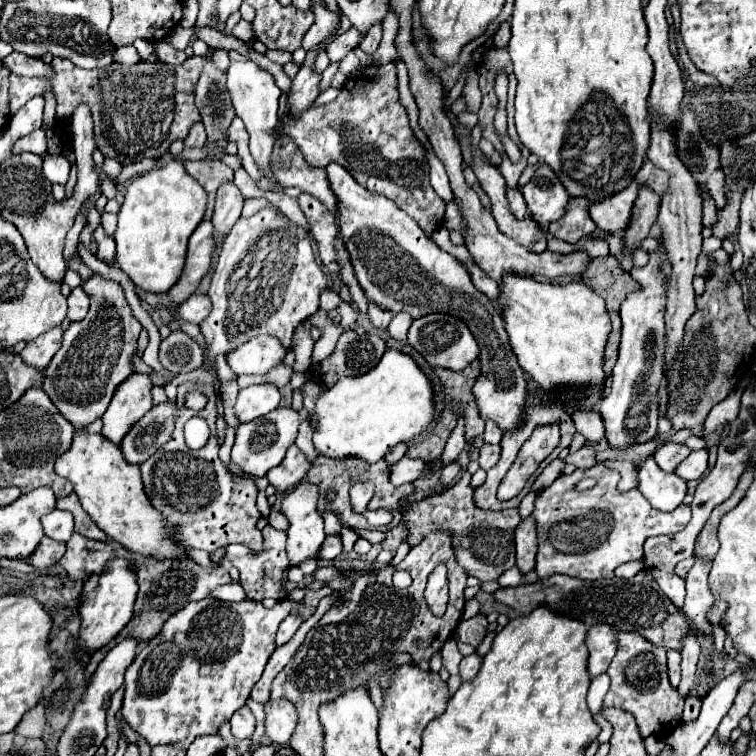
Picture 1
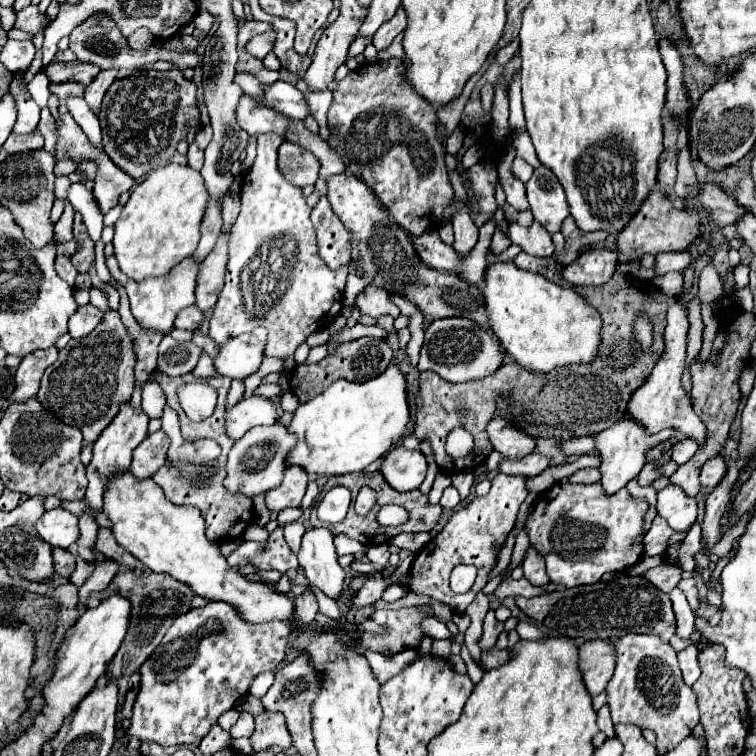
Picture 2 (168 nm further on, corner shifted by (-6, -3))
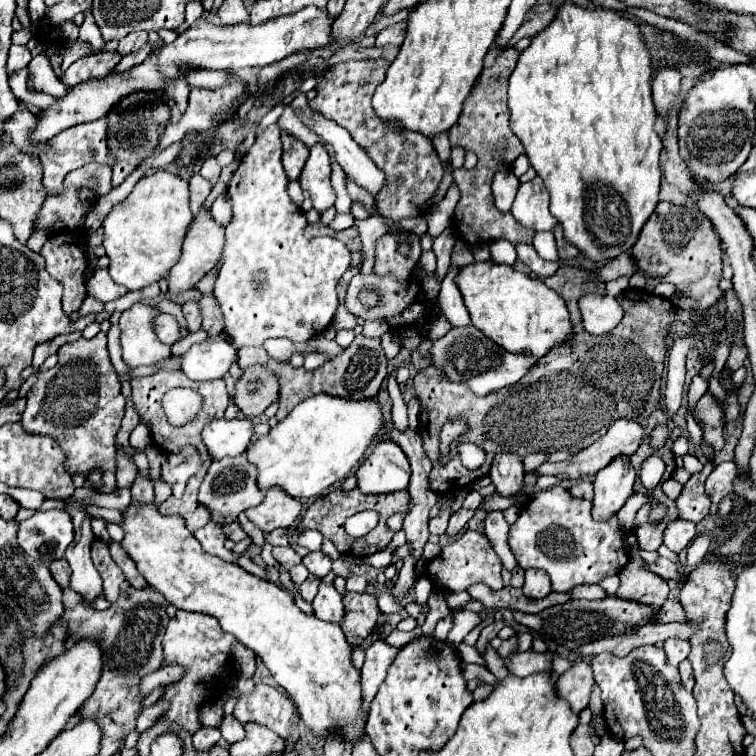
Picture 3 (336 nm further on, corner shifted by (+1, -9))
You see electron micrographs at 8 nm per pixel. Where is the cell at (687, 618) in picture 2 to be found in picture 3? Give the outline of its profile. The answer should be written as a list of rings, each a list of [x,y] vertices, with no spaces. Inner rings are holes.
[[[670,637],[666,639],[664,643],[664,651],[666,651],[666,657],[668,661],[676,667],[680,661],[684,661],[690,653],[690,643],[688,641],[682,641],[682,639],[676,639],[676,637]]]

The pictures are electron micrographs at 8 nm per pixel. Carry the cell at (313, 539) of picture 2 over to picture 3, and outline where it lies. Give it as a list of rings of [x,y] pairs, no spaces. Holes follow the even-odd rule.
[[[320,579],[318,593],[312,601],[314,615],[322,621],[342,621],[344,615],[344,605],[342,605],[342,595],[336,591],[334,583],[326,583]]]

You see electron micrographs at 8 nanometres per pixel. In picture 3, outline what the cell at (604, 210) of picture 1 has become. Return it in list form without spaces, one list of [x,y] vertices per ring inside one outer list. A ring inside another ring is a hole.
[[[658,203],[630,253],[640,271],[650,277],[662,277],[662,281],[674,283],[678,293],[694,297],[698,301],[698,309],[694,311],[698,321],[710,307],[716,305],[722,295],[718,281],[722,279],[724,251],[720,239],[714,235],[710,219],[706,219],[706,215],[702,215],[698,209],[680,207],[674,203]]]

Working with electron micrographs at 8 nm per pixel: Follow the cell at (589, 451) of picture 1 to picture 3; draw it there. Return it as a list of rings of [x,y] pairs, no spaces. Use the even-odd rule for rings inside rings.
[[[580,479],[574,487],[568,489],[572,497],[582,497],[582,499],[592,499],[592,483],[588,479]]]

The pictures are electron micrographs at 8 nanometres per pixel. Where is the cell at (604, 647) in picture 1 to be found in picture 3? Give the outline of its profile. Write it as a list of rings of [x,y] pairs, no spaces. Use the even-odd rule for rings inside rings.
[[[574,661],[572,667],[556,679],[556,689],[568,699],[574,713],[580,713],[588,705],[594,685],[592,665],[588,661]]]

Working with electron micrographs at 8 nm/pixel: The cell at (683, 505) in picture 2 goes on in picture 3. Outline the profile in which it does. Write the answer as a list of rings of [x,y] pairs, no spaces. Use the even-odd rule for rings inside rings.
[[[674,519],[664,529],[664,545],[676,553],[686,549],[696,535],[696,525],[684,519]]]

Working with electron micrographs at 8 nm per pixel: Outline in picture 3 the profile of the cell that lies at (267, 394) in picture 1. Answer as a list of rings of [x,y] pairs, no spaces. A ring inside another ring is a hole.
[[[214,419],[210,421],[204,431],[202,439],[208,447],[212,459],[222,457],[236,457],[244,453],[254,437],[254,423],[250,419]]]

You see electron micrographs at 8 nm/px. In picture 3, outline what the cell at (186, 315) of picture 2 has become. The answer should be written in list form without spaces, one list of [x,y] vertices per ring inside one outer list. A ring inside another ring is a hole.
[[[162,313],[162,315],[156,317],[154,325],[156,325],[156,335],[158,335],[158,339],[162,343],[172,345],[172,343],[178,341],[178,337],[180,337],[180,325],[178,325],[178,321],[176,321],[174,315]]]

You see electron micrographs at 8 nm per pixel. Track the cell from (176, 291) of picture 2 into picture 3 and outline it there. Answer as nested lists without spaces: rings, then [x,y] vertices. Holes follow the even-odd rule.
[[[142,301],[122,313],[118,321],[122,329],[122,357],[130,367],[152,365],[170,355],[170,345],[156,339],[156,331],[152,327],[156,315],[160,315],[160,311]]]

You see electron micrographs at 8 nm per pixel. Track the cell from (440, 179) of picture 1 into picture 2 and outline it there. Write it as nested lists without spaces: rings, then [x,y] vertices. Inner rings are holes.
[[[453,201],[453,229],[455,229],[453,249],[459,257],[467,257],[477,243],[477,231],[479,229],[475,227],[475,223],[471,221],[471,217],[467,213],[467,205],[457,209],[455,201]]]

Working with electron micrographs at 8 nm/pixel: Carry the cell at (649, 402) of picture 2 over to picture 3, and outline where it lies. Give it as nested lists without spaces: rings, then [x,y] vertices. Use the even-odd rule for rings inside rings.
[[[618,419],[616,423],[610,425],[610,429],[606,431],[604,437],[600,437],[596,443],[592,443],[590,447],[582,449],[580,453],[576,453],[572,457],[572,461],[564,461],[564,463],[544,463],[540,465],[534,475],[556,475],[558,479],[580,479],[580,477],[588,477],[588,475],[596,475],[600,471],[600,467],[606,467],[606,463],[610,463],[614,457],[618,455],[632,455],[632,451],[636,451],[636,447],[640,447],[644,439],[644,425],[632,421],[632,419]]]

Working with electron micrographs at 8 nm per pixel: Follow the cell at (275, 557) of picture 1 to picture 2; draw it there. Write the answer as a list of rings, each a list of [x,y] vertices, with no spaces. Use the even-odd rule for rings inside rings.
[[[277,527],[267,543],[253,543],[245,541],[241,543],[229,557],[227,563],[231,567],[253,563],[257,569],[277,569],[279,573],[287,573],[290,569],[297,569],[299,566],[297,556],[289,549],[283,529]]]

